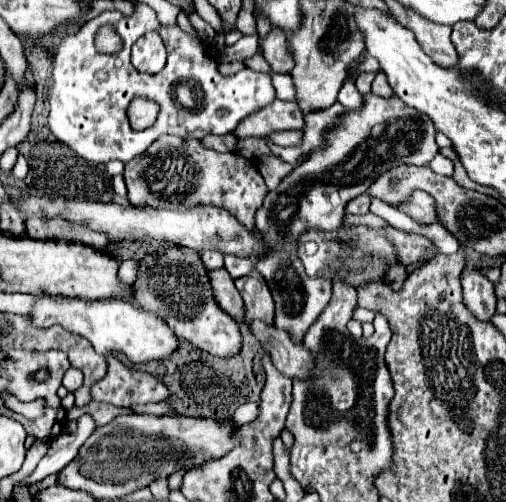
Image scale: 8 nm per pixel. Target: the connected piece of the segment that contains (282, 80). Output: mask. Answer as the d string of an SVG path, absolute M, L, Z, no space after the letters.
M274 73L272 75L272 85L276 89L277 98L296 101L296 85L294 85L292 75L288 75L288 73Z

